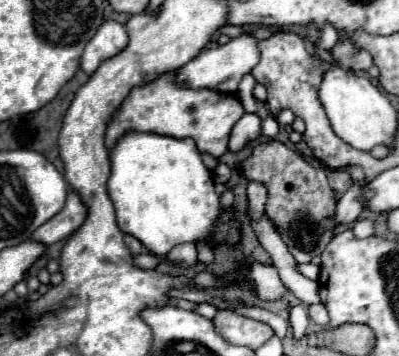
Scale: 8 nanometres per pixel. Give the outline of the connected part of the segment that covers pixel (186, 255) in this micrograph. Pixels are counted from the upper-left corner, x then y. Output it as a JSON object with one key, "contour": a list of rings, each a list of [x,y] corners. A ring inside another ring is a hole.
{"contour":[[[193,242],[177,244],[169,254],[167,260],[181,260],[181,266],[193,266],[197,262],[197,248]]]}

